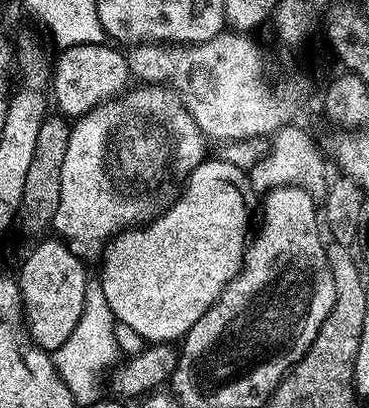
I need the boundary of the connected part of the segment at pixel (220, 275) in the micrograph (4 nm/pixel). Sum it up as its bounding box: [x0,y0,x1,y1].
[99,161,259,343]

